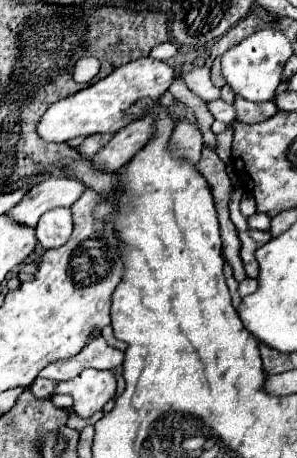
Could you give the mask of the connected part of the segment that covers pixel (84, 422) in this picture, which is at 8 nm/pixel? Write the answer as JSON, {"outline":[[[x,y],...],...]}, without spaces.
{"outline":[[[73,412],[71,418],[67,420],[67,426],[73,428],[73,430],[79,430],[79,432],[81,432],[85,426],[93,426],[101,416],[103,416],[103,412],[97,412],[97,414],[93,414],[91,418],[79,418],[79,416]]]}

